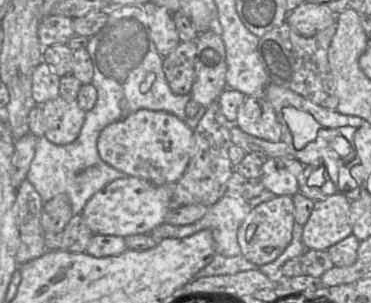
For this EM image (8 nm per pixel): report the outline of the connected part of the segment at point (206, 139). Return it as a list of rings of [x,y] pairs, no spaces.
[[[218,101],[206,109],[205,114],[193,129],[194,153],[182,177],[174,183],[158,185],[168,192],[169,209],[187,204],[211,206],[228,191],[228,181],[232,175],[233,164],[229,158],[231,141],[230,130],[235,123],[227,120],[222,114]]]

